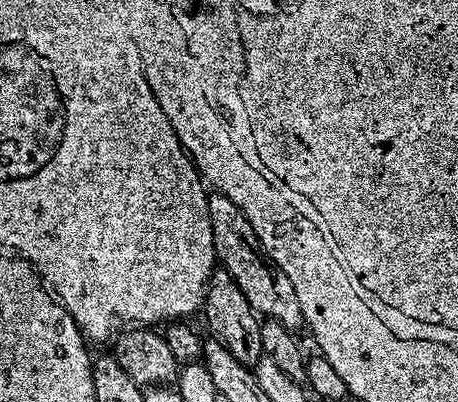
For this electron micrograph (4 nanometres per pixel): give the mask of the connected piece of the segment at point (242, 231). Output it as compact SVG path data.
M213 192L208 199L210 227L214 231L214 247L216 260L242 287L242 295L256 310L261 318L278 321L293 331L304 325L304 312L298 303L298 291L294 291L294 283L290 283L290 275L274 263L274 259L264 250L264 244L258 239L250 219L230 200L225 193Z

